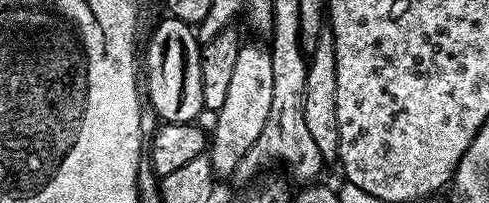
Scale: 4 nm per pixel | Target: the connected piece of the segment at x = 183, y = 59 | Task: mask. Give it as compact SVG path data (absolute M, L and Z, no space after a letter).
M165 16L164 19L160 20L158 24L154 27L154 32L150 35L150 40L146 43L146 85L144 81L144 91L150 94L150 103L154 108L152 108L153 114L157 116L162 123L194 123L198 118L198 114L203 114L204 108L202 106L202 86L200 85L200 57L202 52L200 50L200 44L195 31L195 28L191 24L185 23L182 20L178 20L172 16Z

